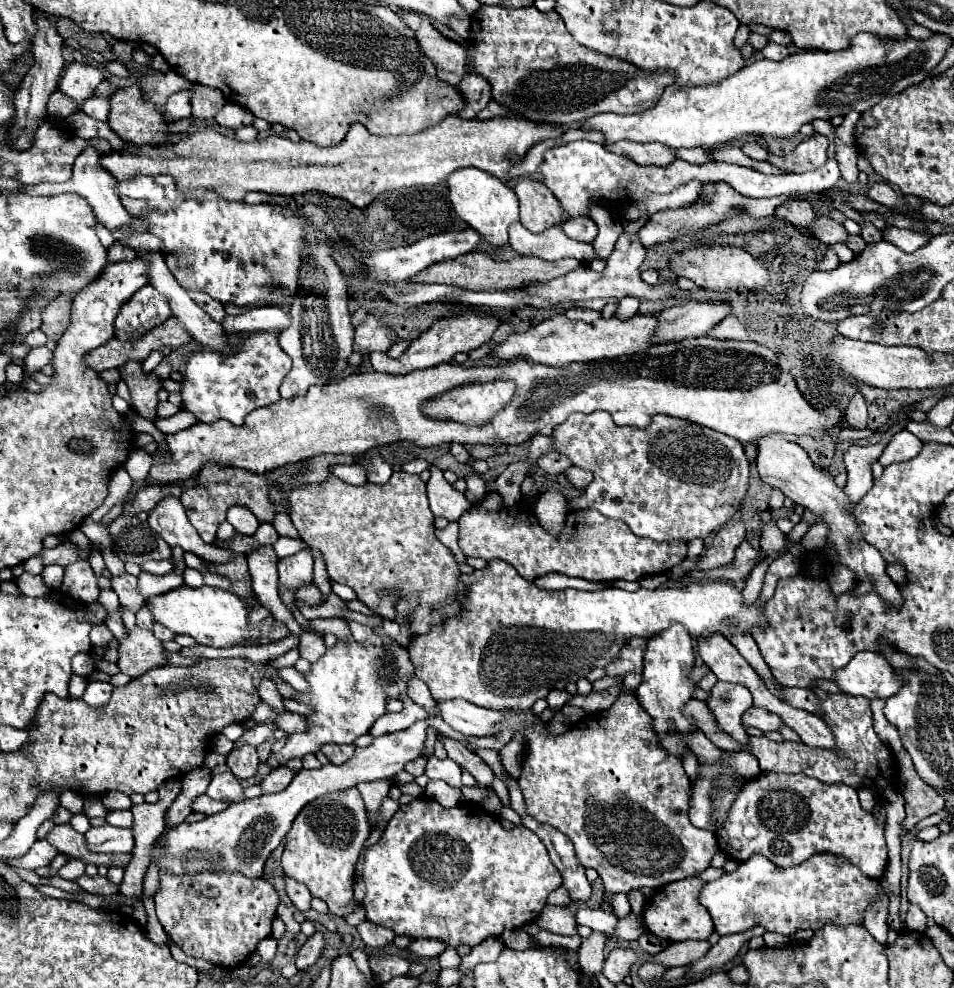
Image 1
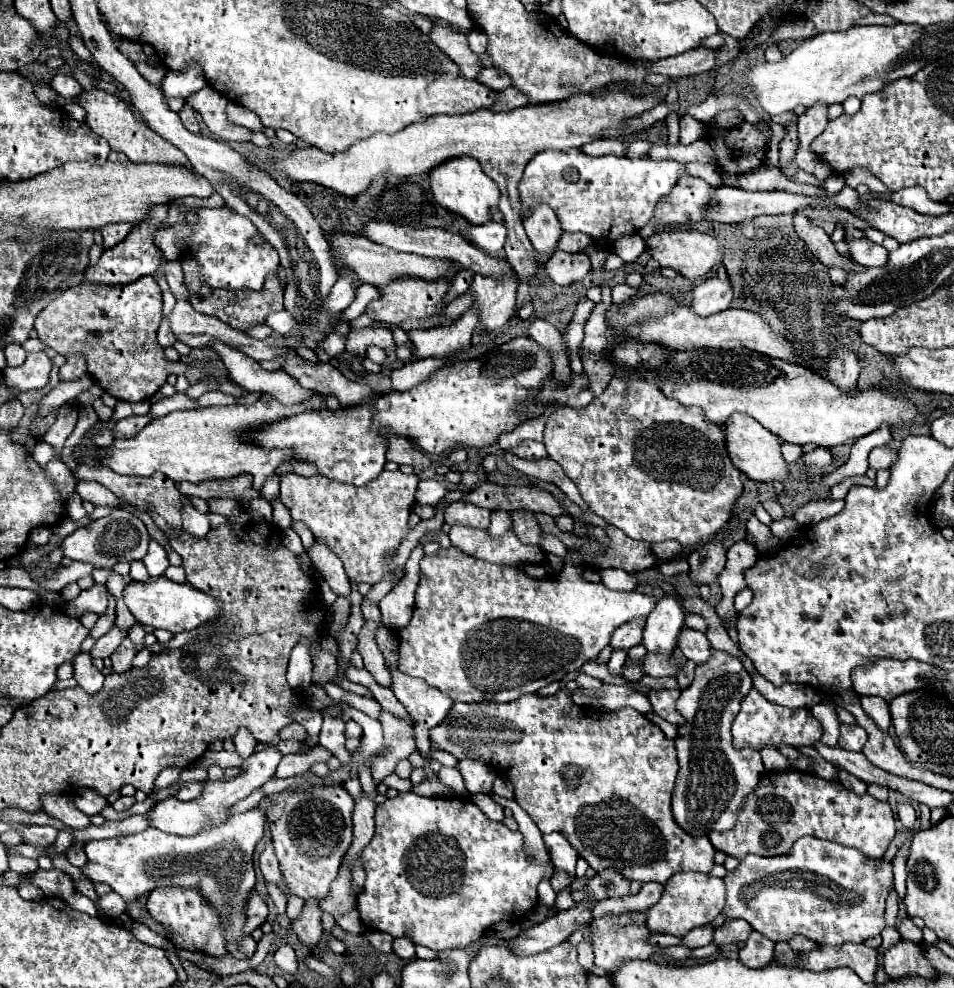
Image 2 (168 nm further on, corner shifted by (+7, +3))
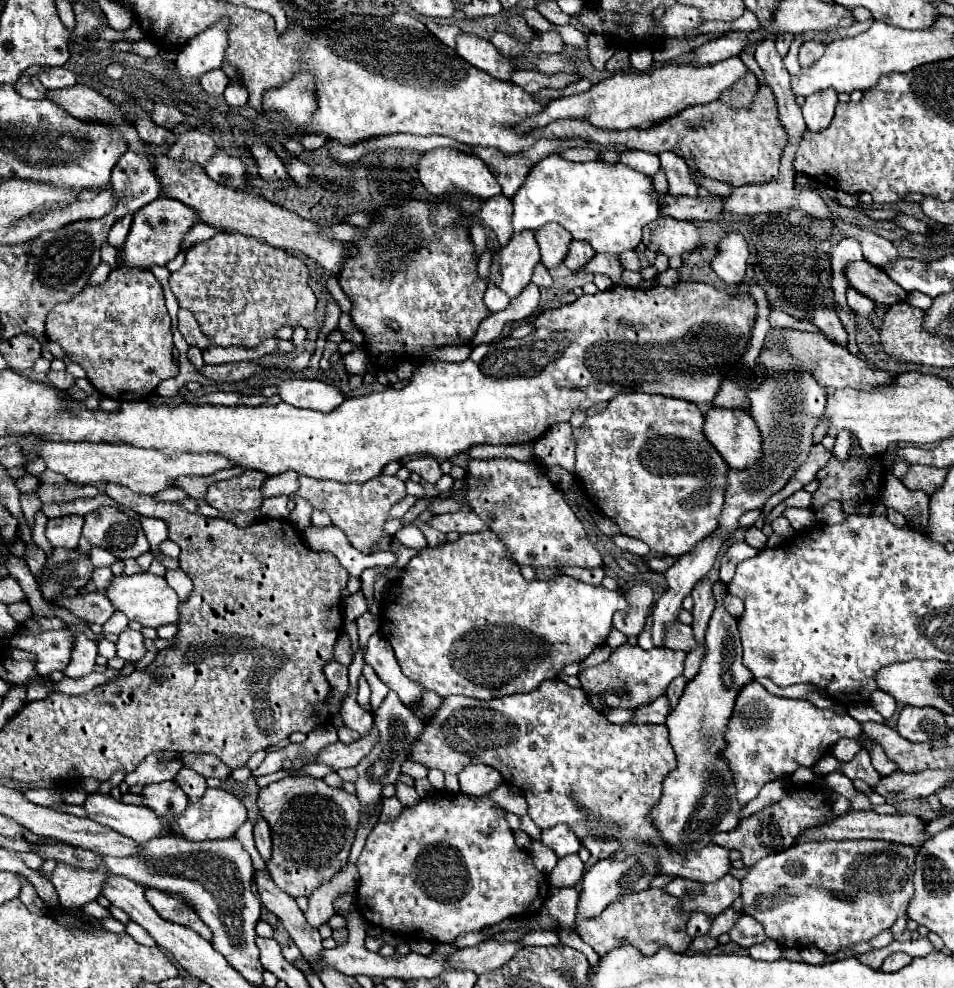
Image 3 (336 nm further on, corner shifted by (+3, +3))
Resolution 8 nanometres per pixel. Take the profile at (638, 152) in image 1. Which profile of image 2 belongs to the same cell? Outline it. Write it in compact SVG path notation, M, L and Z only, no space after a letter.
M598 139L598 141L592 141L588 145L582 145L580 149L586 153L586 155L624 155L628 143L624 139Z

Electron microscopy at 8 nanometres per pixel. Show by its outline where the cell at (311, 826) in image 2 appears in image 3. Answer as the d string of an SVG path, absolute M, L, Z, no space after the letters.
M284 777L260 789L258 807L272 829L272 861L268 873L272 881L292 897L308 897L324 879L332 879L344 861L358 827L360 803L356 795L346 793L314 777Z

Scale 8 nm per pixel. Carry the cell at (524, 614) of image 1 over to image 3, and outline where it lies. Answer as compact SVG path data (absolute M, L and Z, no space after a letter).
M482 531L482 533L468 533L468 535L460 535L458 541L454 543L444 543L440 547L426 547L420 551L420 555L416 555L404 569L404 577L400 579L400 583L390 583L386 599L390 603L380 603L380 633L384 635L386 641L390 641L390 645L394 647L396 659L402 667L402 673L410 679L416 679L418 683L422 683L426 689L438 693L440 697L448 697L448 695L464 695L464 697L472 697L472 699L480 699L480 701L488 701L488 699L496 699L496 697L504 697L504 695L512 695L512 693L530 693L536 687L540 687L542 681L548 679L556 679L560 675L560 671L570 665L570 663L580 663L582 659L586 659L594 647L606 643L610 631L612 631L612 615L616 611L626 611L628 603L626 597L618 591L610 591L602 585L588 585L582 583L574 577L568 575L558 575L550 581L526 581L520 575L520 567L512 561L512 557L506 551L506 545L500 543L500 537L494 531Z

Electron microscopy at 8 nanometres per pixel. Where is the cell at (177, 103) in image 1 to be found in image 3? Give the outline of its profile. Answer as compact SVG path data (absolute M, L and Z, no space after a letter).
M216 23L178 51L174 65L184 83L198 81L206 71L218 69L222 65L228 43L226 27L228 23Z

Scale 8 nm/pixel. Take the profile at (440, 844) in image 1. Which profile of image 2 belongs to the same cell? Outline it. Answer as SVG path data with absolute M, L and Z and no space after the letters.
M400 793L376 807L376 833L360 855L366 883L358 895L360 919L368 929L408 937L416 945L434 951L468 947L482 933L500 921L520 923L538 905L536 887L542 877L552 875L552 865L534 865L524 855L522 833L510 831L504 823L490 821L470 799L420 797Z

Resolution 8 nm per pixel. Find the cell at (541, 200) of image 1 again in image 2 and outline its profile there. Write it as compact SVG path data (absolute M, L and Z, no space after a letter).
M548 205L534 207L530 215L524 219L524 229L536 251L548 255L556 251L558 239L562 235L562 227L558 223L556 213Z

